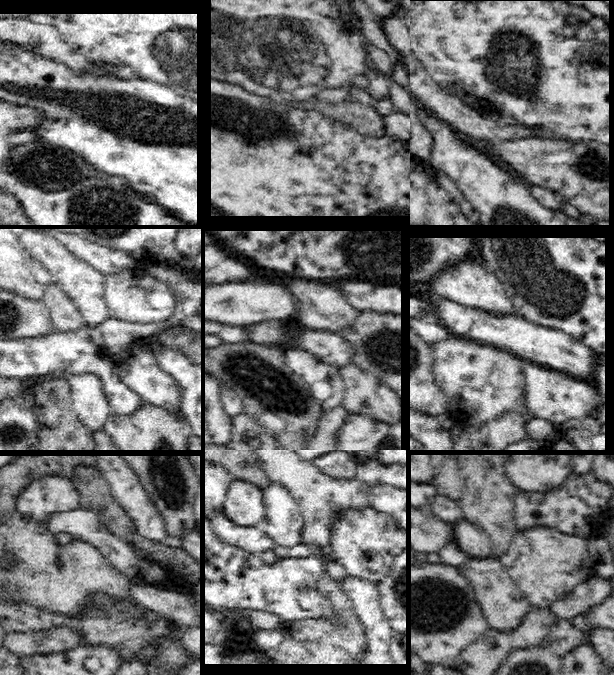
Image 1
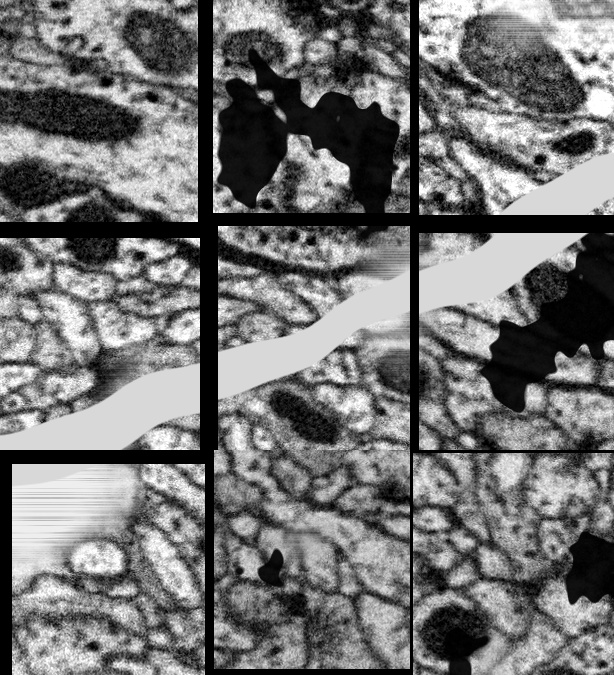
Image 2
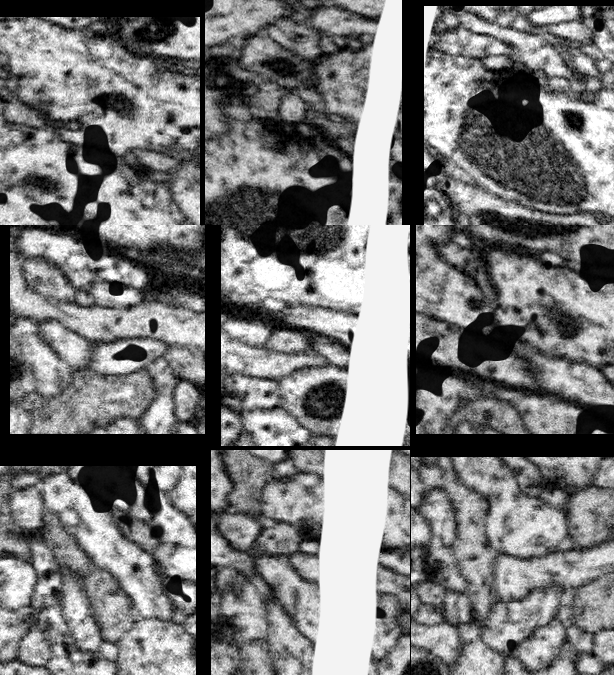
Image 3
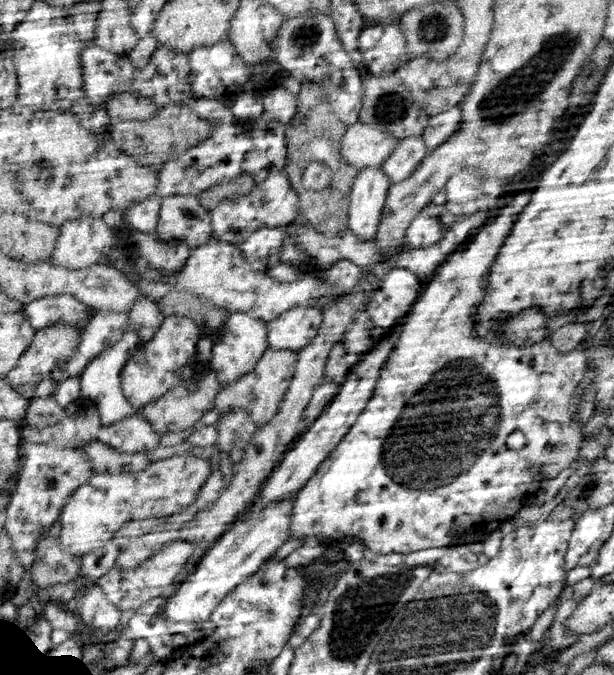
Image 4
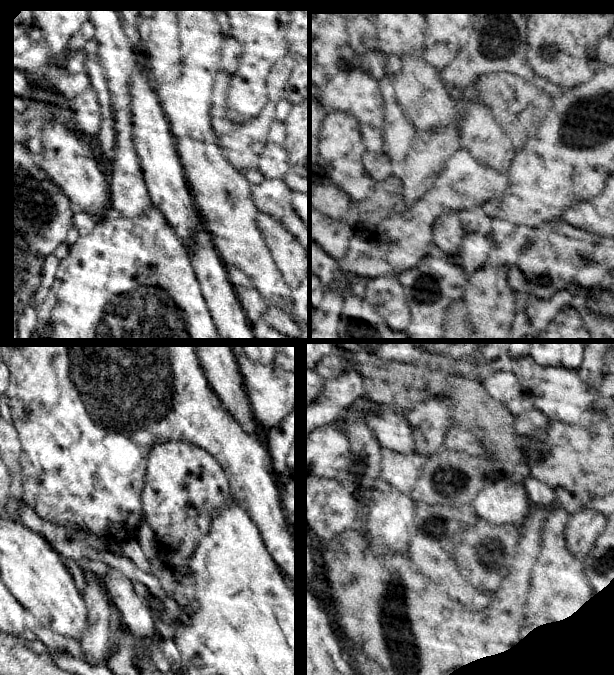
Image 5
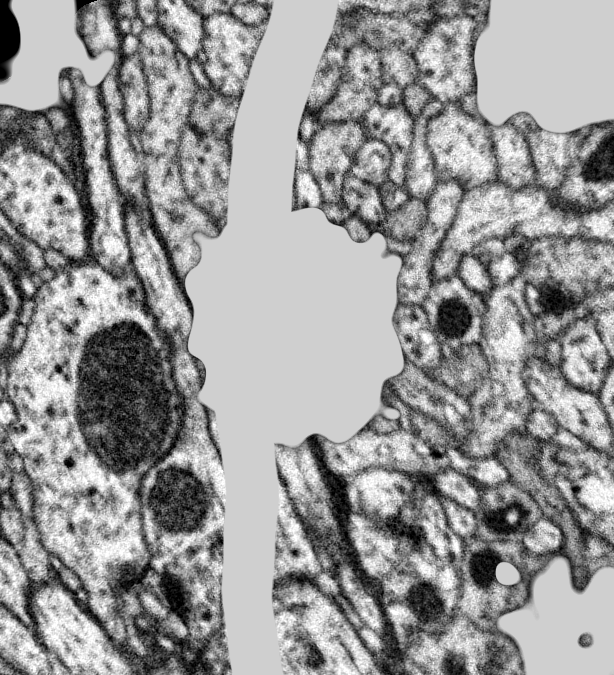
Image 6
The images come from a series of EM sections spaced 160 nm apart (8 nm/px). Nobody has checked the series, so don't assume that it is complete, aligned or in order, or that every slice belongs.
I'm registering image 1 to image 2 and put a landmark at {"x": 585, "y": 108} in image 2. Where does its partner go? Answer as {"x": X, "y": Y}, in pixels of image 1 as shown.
{"x": 597, "y": 132}

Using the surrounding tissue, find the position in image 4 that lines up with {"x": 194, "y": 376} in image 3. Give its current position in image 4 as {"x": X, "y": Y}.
{"x": 318, "y": 280}

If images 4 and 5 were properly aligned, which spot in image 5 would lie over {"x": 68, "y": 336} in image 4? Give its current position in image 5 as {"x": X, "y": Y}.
{"x": 416, "y": 96}

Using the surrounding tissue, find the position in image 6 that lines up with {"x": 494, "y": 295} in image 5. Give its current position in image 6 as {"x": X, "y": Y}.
{"x": 514, "y": 326}

